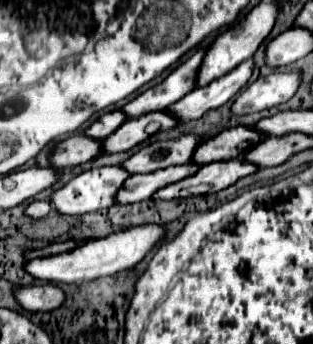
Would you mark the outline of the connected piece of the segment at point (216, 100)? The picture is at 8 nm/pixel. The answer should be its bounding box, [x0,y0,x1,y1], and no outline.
[167,60,253,122]

